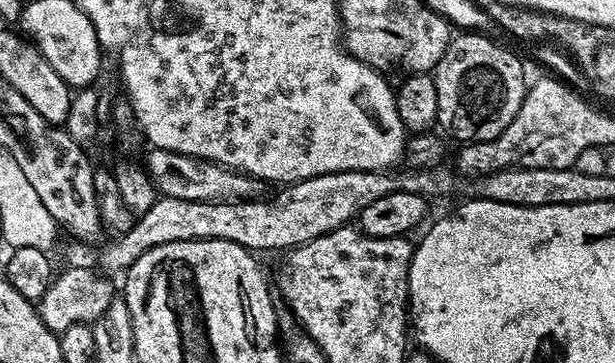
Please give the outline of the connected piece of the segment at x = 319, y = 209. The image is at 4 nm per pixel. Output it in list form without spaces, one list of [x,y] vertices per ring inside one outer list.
[[[444,166],[422,167],[409,169],[406,175],[389,175],[388,170],[383,171],[340,171],[339,173],[323,173],[319,177],[307,177],[298,183],[291,183],[280,188],[281,191],[274,199],[258,197],[252,201],[226,201],[223,203],[204,203],[203,201],[183,201],[182,199],[167,199],[158,197],[147,213],[136,216],[133,228],[126,235],[118,237],[114,243],[100,248],[101,256],[98,257],[96,266],[100,274],[106,277],[120,276],[128,271],[130,265],[140,255],[147,253],[153,247],[167,245],[171,241],[195,241],[196,239],[222,239],[238,243],[241,247],[248,247],[254,253],[261,251],[273,251],[276,247],[292,249],[303,245],[307,241],[315,241],[315,237],[323,237],[323,233],[331,233],[335,229],[352,224],[360,216],[371,201],[379,201],[379,197],[387,197],[387,193],[406,191],[432,197],[433,194],[449,195],[456,185],[457,179]]]

